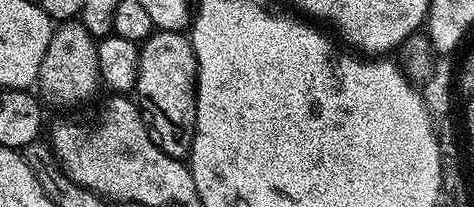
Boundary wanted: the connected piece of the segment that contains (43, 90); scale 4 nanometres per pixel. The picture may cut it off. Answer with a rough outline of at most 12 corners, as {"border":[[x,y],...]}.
{"border":[[82,21],[52,30],[37,91],[79,107],[101,91],[96,36]]}

